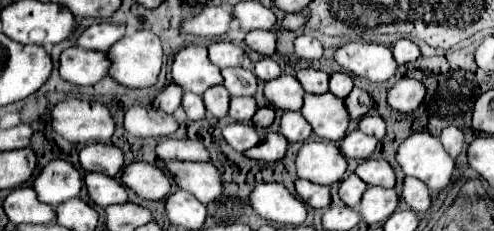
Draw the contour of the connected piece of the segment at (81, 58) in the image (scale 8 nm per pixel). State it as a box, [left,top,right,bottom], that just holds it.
[59,48,111,84]

